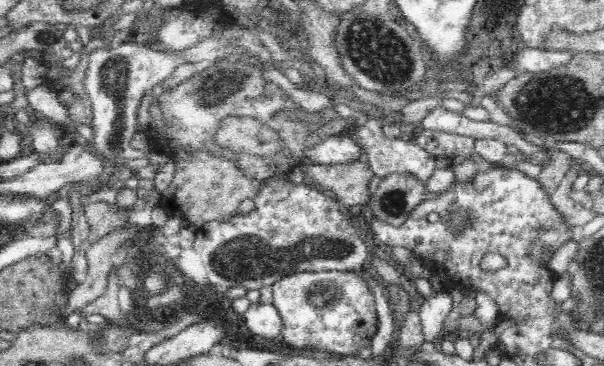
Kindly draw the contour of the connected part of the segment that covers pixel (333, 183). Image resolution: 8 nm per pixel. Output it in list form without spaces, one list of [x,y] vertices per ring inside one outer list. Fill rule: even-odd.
[[[366,154],[353,165],[325,166],[313,164],[307,180],[320,189],[329,190],[336,195],[336,200],[347,207],[347,211],[356,213],[358,207],[370,200],[369,184],[375,177],[370,169]]]

